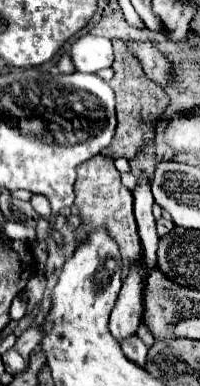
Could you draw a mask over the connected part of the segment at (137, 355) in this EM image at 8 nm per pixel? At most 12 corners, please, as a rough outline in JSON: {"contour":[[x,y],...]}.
{"contour":[[137,335],[121,341],[131,361],[143,365],[149,347]]}

